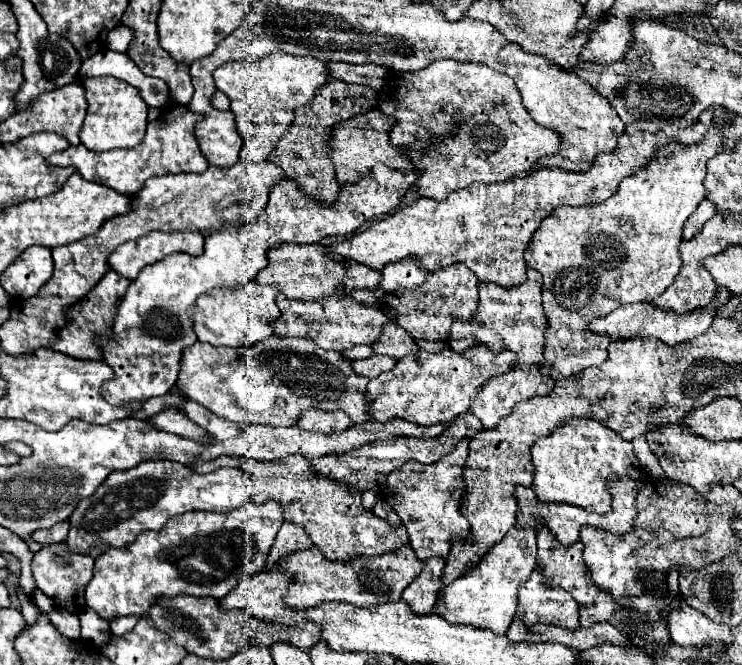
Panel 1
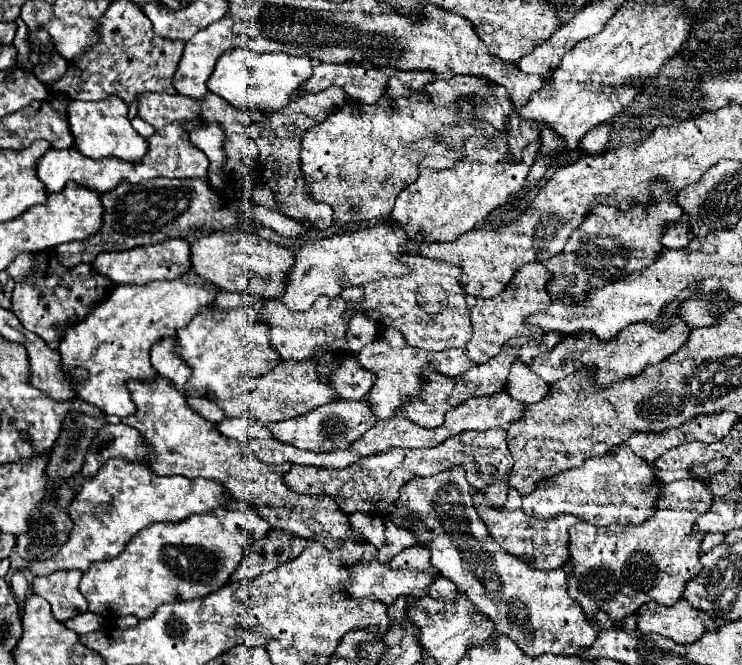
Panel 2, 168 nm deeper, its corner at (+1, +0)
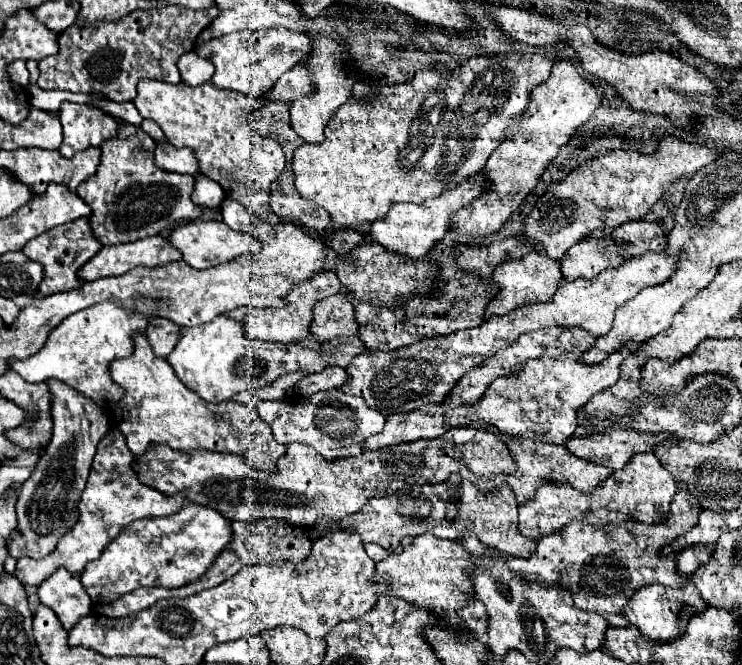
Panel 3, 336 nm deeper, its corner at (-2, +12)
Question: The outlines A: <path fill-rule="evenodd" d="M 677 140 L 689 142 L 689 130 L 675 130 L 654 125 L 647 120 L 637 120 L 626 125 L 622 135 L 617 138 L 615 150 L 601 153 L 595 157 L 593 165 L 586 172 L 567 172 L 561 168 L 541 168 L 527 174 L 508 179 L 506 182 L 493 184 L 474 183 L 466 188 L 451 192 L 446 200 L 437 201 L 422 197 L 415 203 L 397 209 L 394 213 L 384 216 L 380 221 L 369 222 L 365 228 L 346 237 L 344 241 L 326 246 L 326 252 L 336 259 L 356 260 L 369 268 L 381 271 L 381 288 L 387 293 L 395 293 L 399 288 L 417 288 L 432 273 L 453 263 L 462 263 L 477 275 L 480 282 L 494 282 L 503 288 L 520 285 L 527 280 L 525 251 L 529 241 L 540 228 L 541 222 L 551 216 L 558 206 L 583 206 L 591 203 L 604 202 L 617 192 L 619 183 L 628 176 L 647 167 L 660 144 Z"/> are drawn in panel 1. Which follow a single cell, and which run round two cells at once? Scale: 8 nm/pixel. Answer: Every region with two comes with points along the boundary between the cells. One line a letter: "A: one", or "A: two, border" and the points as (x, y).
A: two, border (381, 271), (387, 263), (411, 254), (417, 257), (418, 263), (428, 272)

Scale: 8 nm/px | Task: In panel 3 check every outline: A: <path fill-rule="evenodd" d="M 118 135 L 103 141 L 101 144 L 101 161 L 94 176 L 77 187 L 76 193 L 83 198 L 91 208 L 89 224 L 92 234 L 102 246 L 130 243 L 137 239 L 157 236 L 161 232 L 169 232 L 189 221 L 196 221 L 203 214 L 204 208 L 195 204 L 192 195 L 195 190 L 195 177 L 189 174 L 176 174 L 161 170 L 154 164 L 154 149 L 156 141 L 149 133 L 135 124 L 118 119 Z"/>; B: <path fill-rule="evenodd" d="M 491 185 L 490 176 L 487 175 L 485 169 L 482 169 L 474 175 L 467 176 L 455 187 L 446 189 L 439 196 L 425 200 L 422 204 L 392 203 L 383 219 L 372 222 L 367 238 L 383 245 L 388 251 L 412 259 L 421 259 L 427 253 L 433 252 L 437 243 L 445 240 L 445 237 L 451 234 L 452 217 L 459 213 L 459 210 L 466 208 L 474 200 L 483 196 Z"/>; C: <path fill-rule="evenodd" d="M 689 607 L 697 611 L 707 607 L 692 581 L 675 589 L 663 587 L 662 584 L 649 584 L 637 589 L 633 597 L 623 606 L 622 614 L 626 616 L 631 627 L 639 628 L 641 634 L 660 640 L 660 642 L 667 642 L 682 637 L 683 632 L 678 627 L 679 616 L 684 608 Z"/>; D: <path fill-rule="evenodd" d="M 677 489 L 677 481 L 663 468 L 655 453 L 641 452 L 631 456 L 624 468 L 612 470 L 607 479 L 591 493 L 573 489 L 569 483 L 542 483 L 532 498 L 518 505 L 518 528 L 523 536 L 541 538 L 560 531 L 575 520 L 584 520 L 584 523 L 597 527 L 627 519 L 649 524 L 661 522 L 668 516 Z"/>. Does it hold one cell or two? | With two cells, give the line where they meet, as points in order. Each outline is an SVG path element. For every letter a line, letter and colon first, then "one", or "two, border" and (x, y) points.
A: one
B: one
C: one
D: one

